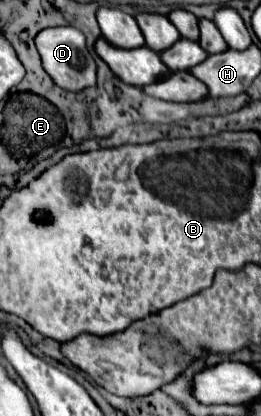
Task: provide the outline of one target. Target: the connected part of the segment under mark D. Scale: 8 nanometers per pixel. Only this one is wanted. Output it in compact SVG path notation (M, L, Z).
M46 27L36 39L36 49L42 57L42 65L52 81L66 91L84 91L87 87L96 85L96 63L92 55L86 51L84 35L74 27Z

